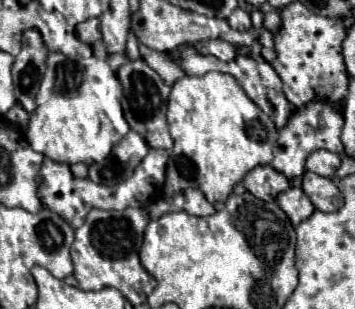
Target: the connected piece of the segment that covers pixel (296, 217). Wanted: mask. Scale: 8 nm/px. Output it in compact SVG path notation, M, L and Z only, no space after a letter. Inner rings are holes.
M289 188L289 190L281 192L277 196L277 202L279 202L281 210L285 210L285 214L289 216L293 226L299 226L303 220L307 220L315 212L315 206L309 202L309 198L305 196L305 192L301 188Z

